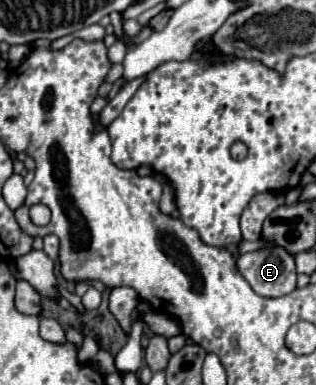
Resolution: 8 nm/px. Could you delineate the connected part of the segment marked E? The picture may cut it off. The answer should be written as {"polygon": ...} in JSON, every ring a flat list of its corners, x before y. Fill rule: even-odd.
{"polygon":[[267,246,241,254,237,268,259,296,285,296,297,288,295,256,283,248]]}

